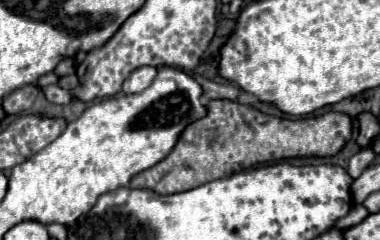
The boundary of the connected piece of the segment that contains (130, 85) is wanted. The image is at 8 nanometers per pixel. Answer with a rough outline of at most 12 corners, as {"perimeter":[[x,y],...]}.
{"perimeter":[[140,67],[124,81],[124,93],[142,93],[156,77],[154,67]]}

